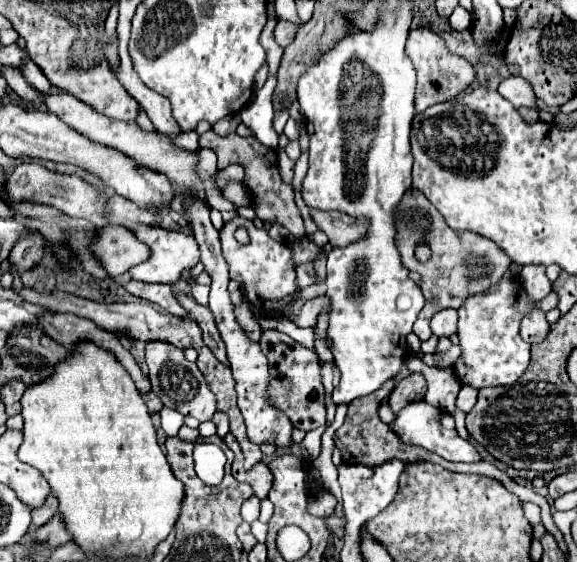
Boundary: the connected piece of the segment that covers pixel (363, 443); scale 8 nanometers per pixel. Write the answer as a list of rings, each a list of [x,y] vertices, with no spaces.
[[[391,378],[385,386],[381,386],[381,390],[377,390],[377,392],[365,396],[365,398],[357,398],[357,400],[349,402],[349,412],[347,412],[347,416],[345,416],[345,422],[343,422],[343,426],[335,432],[335,446],[341,450],[343,462],[347,462],[347,464],[363,464],[363,466],[379,466],[379,464],[383,464],[383,462],[387,462],[387,460],[391,460],[391,458],[399,458],[399,460],[403,460],[405,464],[411,464],[411,462],[417,462],[417,460],[431,460],[433,464],[439,464],[439,466],[443,466],[445,470],[451,470],[451,472],[471,472],[471,474],[493,476],[493,478],[497,478],[499,482],[503,482],[507,490],[511,490],[513,494],[517,494],[517,496],[521,498],[521,502],[533,502],[533,504],[541,506],[541,518],[551,516],[549,504],[547,504],[547,500],[545,500],[541,494],[537,494],[537,492],[531,490],[531,488],[519,486],[519,484],[513,482],[505,472],[497,470],[493,464],[489,464],[489,462],[485,462],[485,460],[481,460],[481,462],[477,462],[477,464],[455,464],[455,462],[449,462],[449,460],[445,460],[445,458],[441,458],[441,456],[437,456],[437,454],[433,454],[433,452],[421,450],[419,446],[409,446],[409,444],[401,442],[401,438],[397,438],[397,434],[393,432],[393,428],[387,426],[385,422],[381,422],[381,418],[379,418],[379,414],[377,414],[377,410],[379,410],[379,406],[381,406],[383,398],[387,398],[387,396],[391,394],[393,386],[395,386],[395,378]]]

